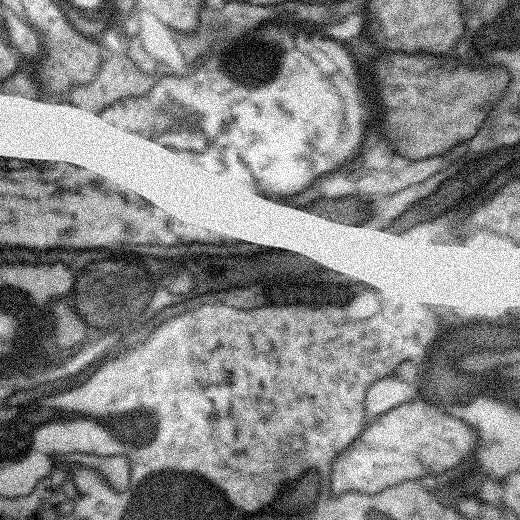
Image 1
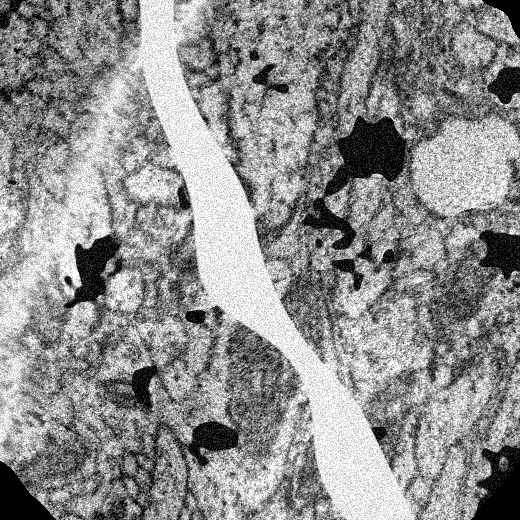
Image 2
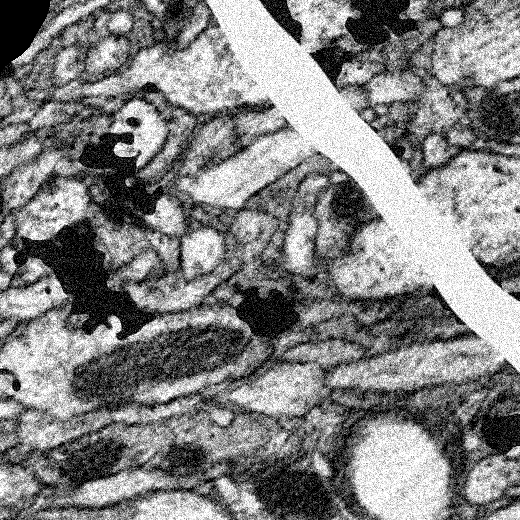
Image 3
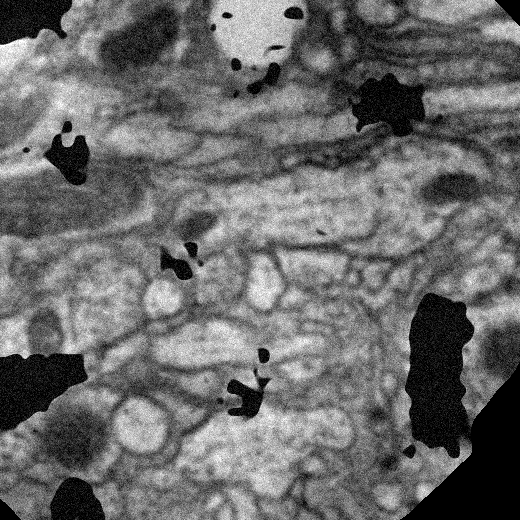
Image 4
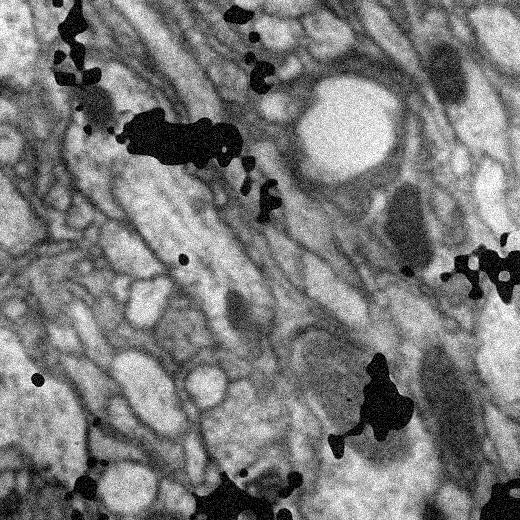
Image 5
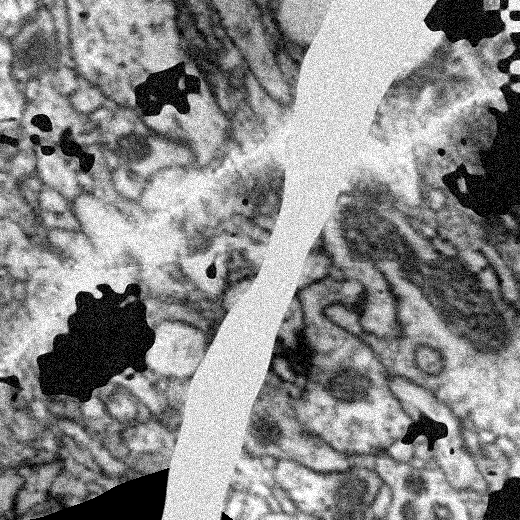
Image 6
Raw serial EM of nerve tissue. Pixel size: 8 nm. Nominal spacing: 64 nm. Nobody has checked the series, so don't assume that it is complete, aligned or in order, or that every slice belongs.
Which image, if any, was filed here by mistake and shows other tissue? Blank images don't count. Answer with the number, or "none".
1

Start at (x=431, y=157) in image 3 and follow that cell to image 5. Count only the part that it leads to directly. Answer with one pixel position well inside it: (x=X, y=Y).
(x=78, y=218)

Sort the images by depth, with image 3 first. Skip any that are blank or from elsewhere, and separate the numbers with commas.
3, 6, 2, 4, 5

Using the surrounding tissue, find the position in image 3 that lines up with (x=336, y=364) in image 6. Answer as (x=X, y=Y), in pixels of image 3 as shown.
(x=102, y=241)

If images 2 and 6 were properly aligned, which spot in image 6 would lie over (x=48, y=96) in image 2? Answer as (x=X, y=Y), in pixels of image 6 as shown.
(x=6, y=161)

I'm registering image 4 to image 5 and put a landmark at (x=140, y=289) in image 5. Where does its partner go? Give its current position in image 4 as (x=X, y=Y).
(x=276, y=282)

